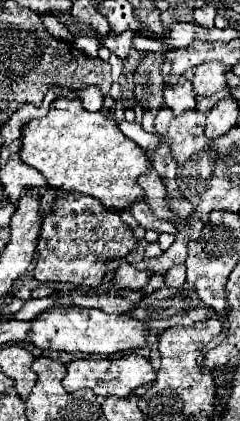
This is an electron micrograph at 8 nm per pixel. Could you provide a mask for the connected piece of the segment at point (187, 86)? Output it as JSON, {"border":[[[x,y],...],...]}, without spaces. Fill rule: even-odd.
{"border":[[[163,63],[162,74],[165,78],[165,88],[163,99],[165,104],[173,110],[173,114],[181,114],[181,112],[187,112],[187,110],[195,110],[197,108],[197,102],[195,102],[195,92],[191,88],[191,76],[194,76],[196,67],[193,67],[177,82],[177,86],[169,86],[170,64]]]}

